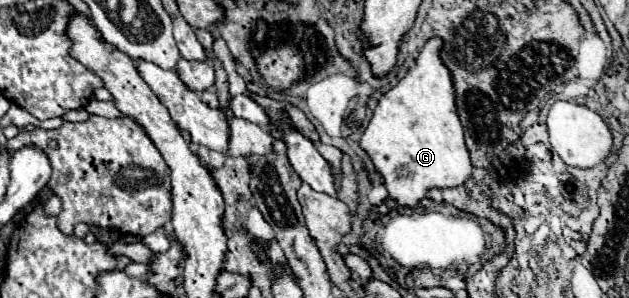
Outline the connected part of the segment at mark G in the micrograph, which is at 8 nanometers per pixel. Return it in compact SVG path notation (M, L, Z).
M431 38L423 46L407 76L383 94L359 142L397 206L415 208L429 190L461 186L471 176L471 160L455 110L451 74L439 62L441 46L439 38Z

